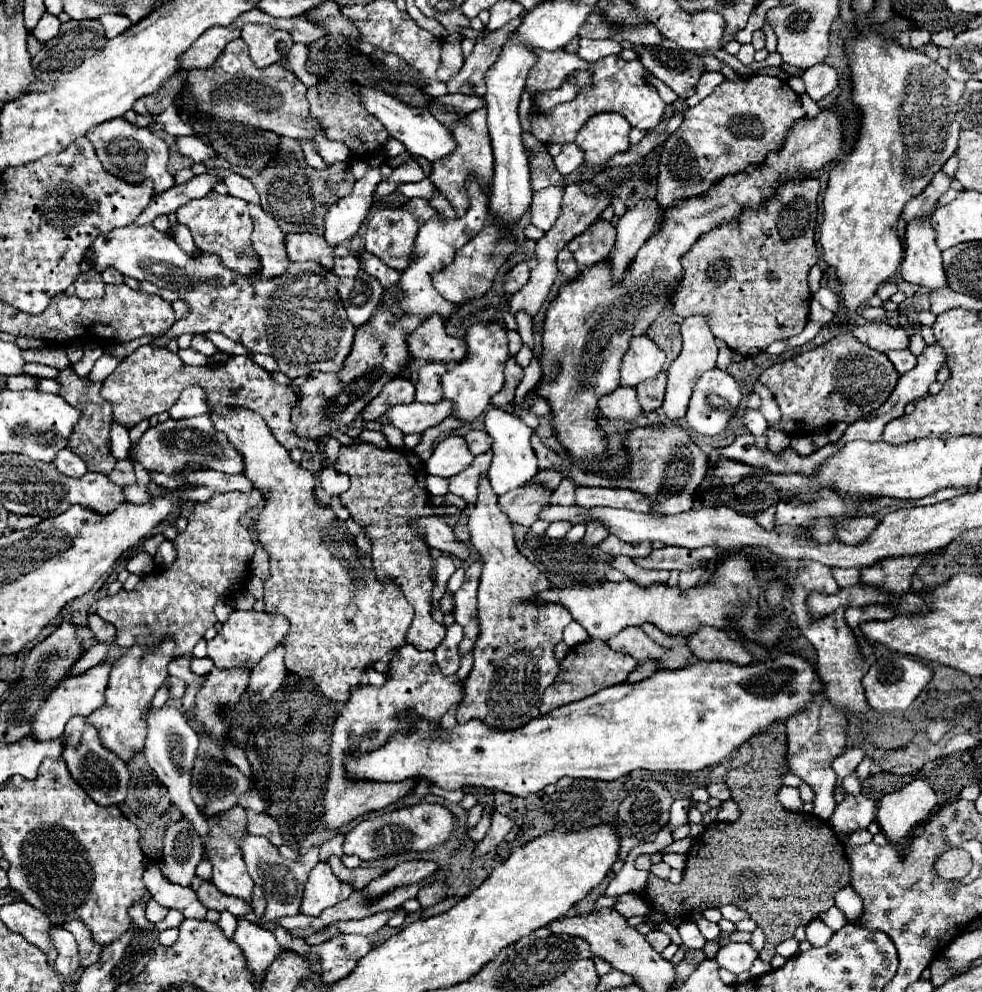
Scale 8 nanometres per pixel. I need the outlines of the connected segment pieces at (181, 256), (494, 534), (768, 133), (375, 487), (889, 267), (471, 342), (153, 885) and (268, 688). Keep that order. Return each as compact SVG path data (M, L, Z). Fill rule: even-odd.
M152 225L112 229L94 241L92 251L94 259L84 259L80 265L82 271L90 265L100 273L106 267L116 267L120 273L138 281L146 279L156 287L176 291L180 299L188 303L188 315L178 319L166 333L152 339L150 345L166 347L170 339L182 333L200 335L218 331L254 353L274 357L278 369L290 379L308 375L310 371L338 371L350 353L356 327L346 317L346 309L338 297L336 287L340 277L314 261L290 263L286 273L272 279L264 279L260 271L254 273L254 277L242 277L226 269L214 253L184 253L168 233Z
M486 479L480 481L468 531L474 547L476 543L486 545L482 547L484 571L478 587L480 635L474 645L474 667L464 681L466 695L456 711L456 721L462 725L470 719L480 719L492 729L510 731L540 717L538 703L542 703L542 693L554 683L560 669L554 659L554 647L562 641L562 631L572 617L560 603L538 601L538 595L554 585L518 551L512 525L500 511L498 495Z
M756 75L746 81L720 83L708 97L704 97L698 105L686 111L682 125L664 141L658 173L658 193L656 193L658 203L662 205L662 209L666 209L676 199L706 193L714 183L718 183L726 175L744 171L748 165L762 163L768 153L780 149L786 131L800 117L806 117L806 113L800 105L798 95L786 81L768 75Z
M370 443L342 445L340 471L350 475L350 489L340 495L340 503L350 511L350 517L362 525L364 535L372 543L372 563L374 573L380 581L394 581L410 605L414 605L414 621L408 629L406 643L418 649L436 649L444 639L444 625L436 623L430 615L430 595L432 595L432 561L428 557L428 545L420 535L416 535L408 523L416 517L426 515L454 515L456 507L430 505L430 493L426 489L426 463L418 459L416 453L408 449L382 451Z
M876 33L852 35L846 43L846 53L850 57L850 75L854 85L852 99L862 111L862 127L856 149L830 171L830 181L822 201L824 221L820 241L824 261L834 269L840 285L840 305L848 315L854 315L868 305L868 301L876 295L878 285L900 269L904 249L896 235L896 223L904 205L922 193L938 169L942 169L948 157L956 151L956 101L964 91L964 83L950 79L948 71L934 63L928 55L920 55L916 49L902 49L896 41L882 41Z
M496 323L472 325L470 331L466 333L466 343L468 343L468 357L462 363L456 363L454 367L450 367L450 371L442 377L440 385L442 385L444 399L452 401L454 405L452 417L460 419L464 425L470 425L490 405L492 395L502 389L504 363L510 357L510 353L508 353L506 329Z
M148 865L144 871L144 885L148 887L150 895L168 909L178 909L184 913L186 919L206 919L206 907L200 905L196 893L190 887L174 885L162 877L158 865Z
M282 643L276 645L266 657L262 657L262 661L250 673L248 689L258 691L264 701L270 699L270 695L284 683L288 675L288 669L284 665L284 653L286 647Z

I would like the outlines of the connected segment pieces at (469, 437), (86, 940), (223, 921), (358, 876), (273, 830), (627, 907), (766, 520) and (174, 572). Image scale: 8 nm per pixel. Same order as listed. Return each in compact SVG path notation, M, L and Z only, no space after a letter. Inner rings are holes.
M472 429L470 433L464 435L466 443L468 443L468 449L472 455L480 455L480 453L486 453L490 451L492 447L492 437L486 433L486 431L478 431L478 429Z
M80 921L66 923L64 927L66 927L70 933L74 933L74 937L76 937L78 949L82 951L82 967L88 967L88 965L96 963L96 961L98 961L98 957L100 957L102 947L98 947L98 945L92 941L90 931L88 931Z
M222 913L218 925L222 925L222 931L224 931L228 937L232 937L232 933L234 933L234 929L236 929L236 917L234 917L232 913Z
M330 855L326 863L332 867L334 875L336 875L340 881L352 883L356 889L362 889L362 887L368 885L372 879L376 879L376 877L380 877L380 875L384 873L382 869L376 869L376 867L368 867L368 869L364 869L364 867L358 867L358 869L346 869L346 867L342 865L340 857L336 857L336 855Z
M248 811L248 833L262 835L262 837L270 839L276 847L280 847L280 845L284 843L278 823L276 823L268 813L254 813L254 811Z
M626 893L622 897L616 899L616 903L612 905L614 911L622 913L622 917L632 917L632 915L646 915L650 911L650 905L636 893Z
M768 507L768 509L764 509L762 513L756 515L756 521L758 521L764 529L774 529L774 513L776 513L776 509L774 509L774 507Z
M254 489L254 493L214 494L210 501L196 505L188 517L186 531L178 533L172 541L178 551L174 565L158 569L156 579L142 579L134 591L120 591L114 597L98 601L96 613L116 627L116 641L120 647L132 647L134 641L150 647L158 637L174 635L174 657L192 653L206 629L216 623L212 611L216 599L245 590L254 541L240 525L240 518L260 501L264 501L264 495Z

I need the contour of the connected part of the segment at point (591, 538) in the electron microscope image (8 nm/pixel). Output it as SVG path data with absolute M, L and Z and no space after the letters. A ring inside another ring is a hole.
M598 523L586 525L586 535L584 535L582 543L586 543L586 545L598 545L598 543L604 541L608 535L610 535L608 529L602 527L602 525L598 525Z

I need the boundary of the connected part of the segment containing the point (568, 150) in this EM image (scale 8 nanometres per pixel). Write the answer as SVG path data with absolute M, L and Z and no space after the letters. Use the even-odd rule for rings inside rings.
M576 143L562 145L562 153L558 157L554 157L554 165L562 175L576 171L582 163L584 163L584 153L582 153L582 149L578 149Z

